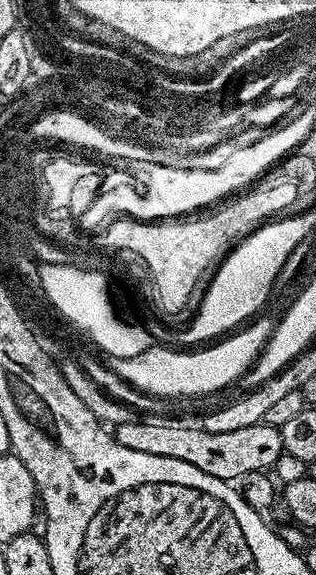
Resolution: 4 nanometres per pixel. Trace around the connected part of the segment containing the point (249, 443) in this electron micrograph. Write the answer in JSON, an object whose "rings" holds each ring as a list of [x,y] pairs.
{"rings":[[[143,420],[147,422],[120,422],[113,433],[117,444],[133,448],[133,452],[149,452],[153,456],[185,460],[209,476],[224,480],[240,480],[247,473],[270,471],[275,461],[283,455],[283,441],[278,426],[260,424],[249,428],[236,428],[234,432],[209,432],[195,424],[172,424],[167,420]]]}

